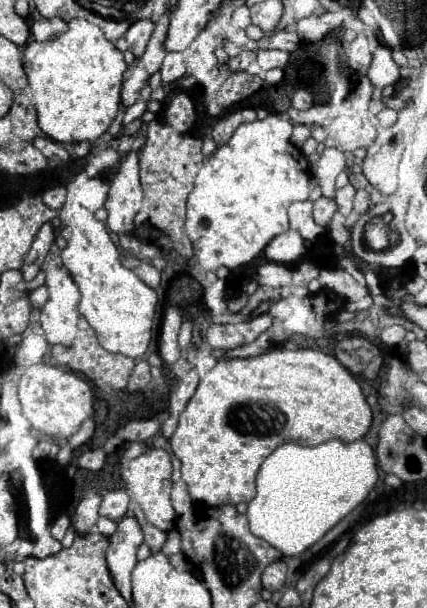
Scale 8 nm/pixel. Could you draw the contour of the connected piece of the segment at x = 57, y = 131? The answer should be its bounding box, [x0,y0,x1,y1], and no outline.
[23,18,127,140]

